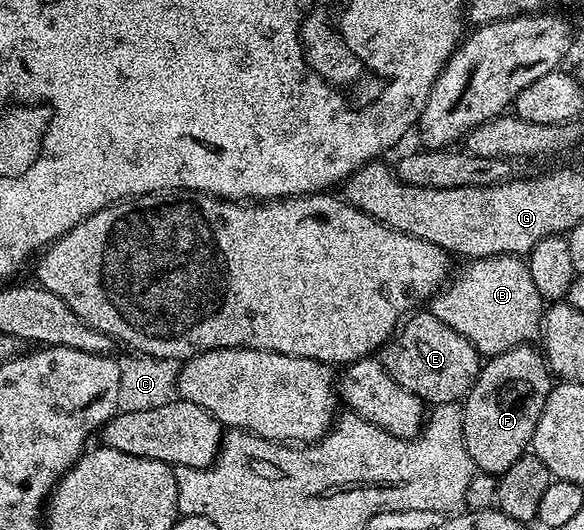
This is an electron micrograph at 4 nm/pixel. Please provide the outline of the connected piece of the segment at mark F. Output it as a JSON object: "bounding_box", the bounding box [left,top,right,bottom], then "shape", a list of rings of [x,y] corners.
{"bounding_box":[461,345,552,477],"shape":[[[532,345],[512,347],[504,354],[491,356],[482,366],[475,381],[465,396],[461,411],[463,413],[463,440],[470,453],[473,466],[479,471],[498,477],[531,446],[534,429],[545,407],[546,397],[552,388],[552,375],[547,360]]]}

